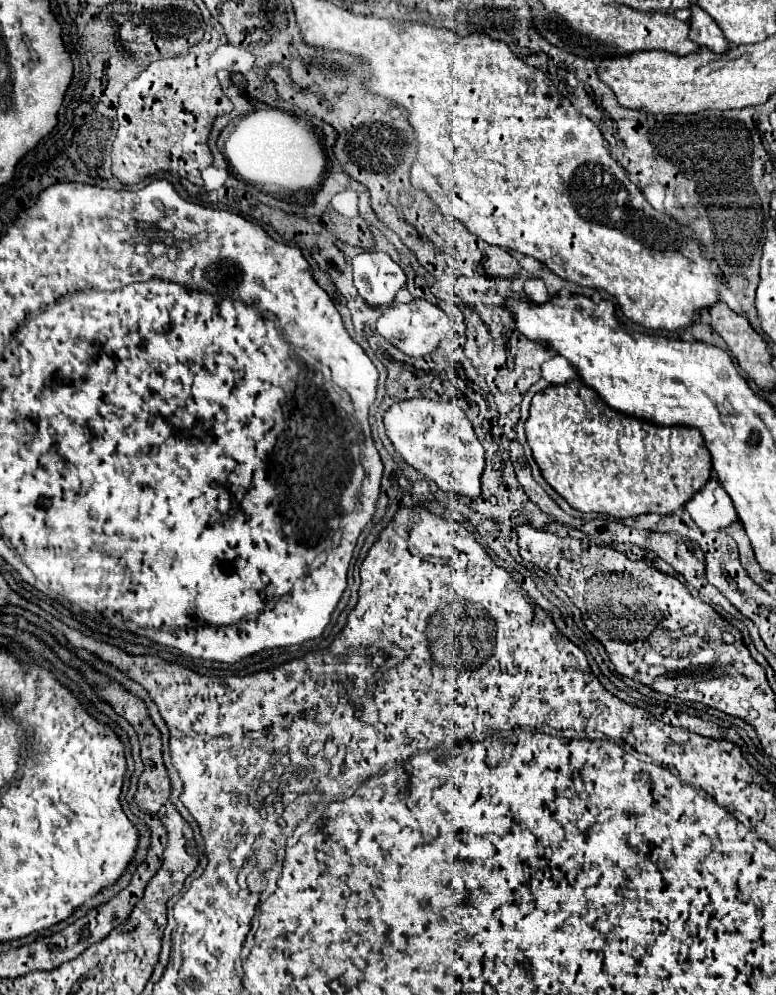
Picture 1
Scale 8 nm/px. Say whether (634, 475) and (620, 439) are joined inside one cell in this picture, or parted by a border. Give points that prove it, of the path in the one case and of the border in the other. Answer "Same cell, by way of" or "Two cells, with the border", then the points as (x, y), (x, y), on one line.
Same cell, by way of (635, 457)

